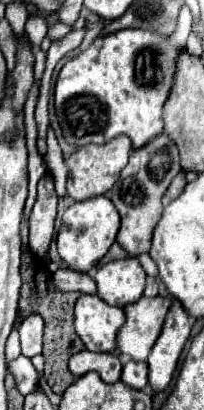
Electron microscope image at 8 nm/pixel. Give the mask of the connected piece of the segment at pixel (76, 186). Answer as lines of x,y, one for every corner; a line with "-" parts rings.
118,136
102,146
96,146
96,144
88,144
88,146
80,146
74,150
74,154
70,158
66,158
66,166
68,166
68,172
70,172
70,178
68,178
68,196
74,200
74,202
82,202
82,200
88,200
88,198
94,198
94,196
100,196
100,194
106,194
114,182
118,180
118,174
122,172
122,168
128,164
128,158
130,158
130,138
126,136

